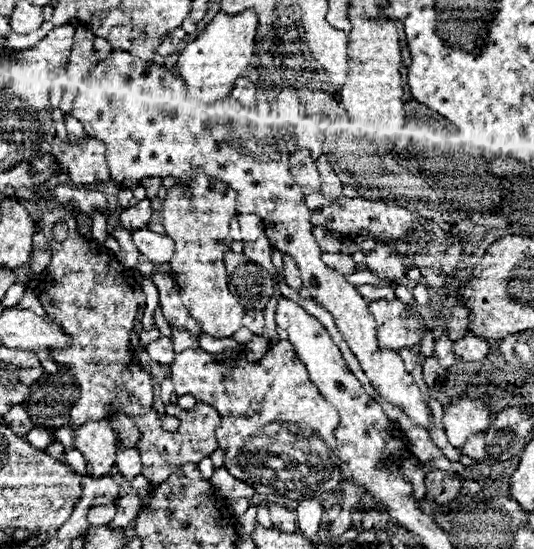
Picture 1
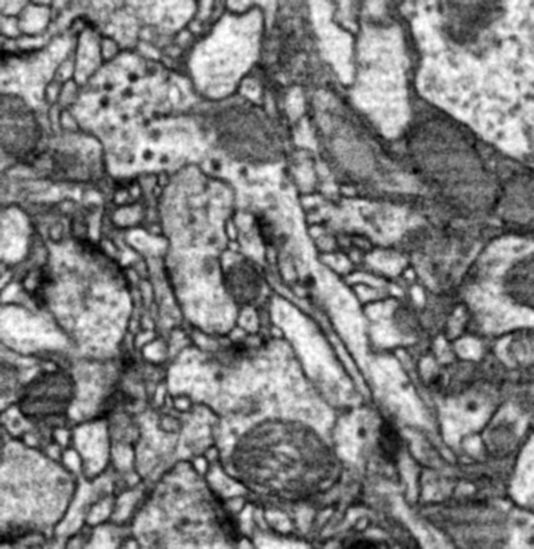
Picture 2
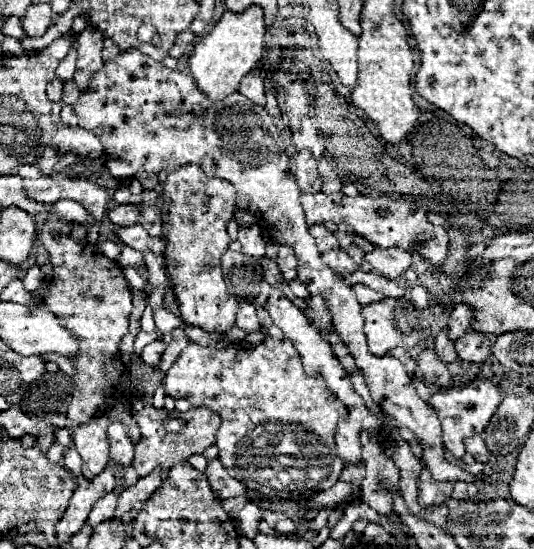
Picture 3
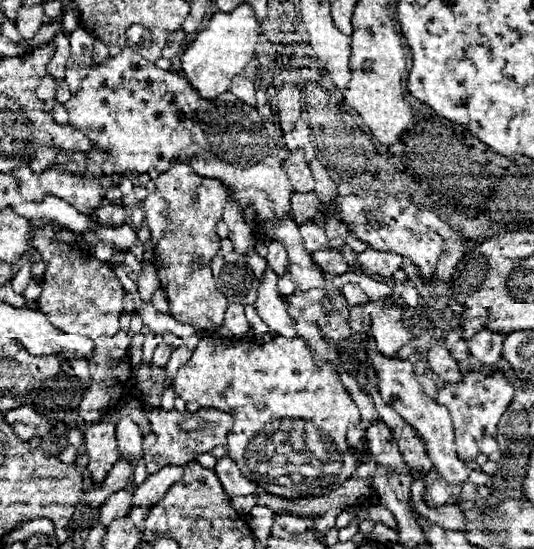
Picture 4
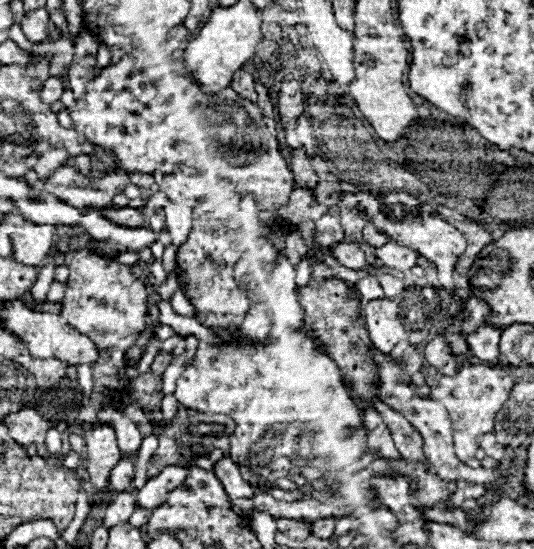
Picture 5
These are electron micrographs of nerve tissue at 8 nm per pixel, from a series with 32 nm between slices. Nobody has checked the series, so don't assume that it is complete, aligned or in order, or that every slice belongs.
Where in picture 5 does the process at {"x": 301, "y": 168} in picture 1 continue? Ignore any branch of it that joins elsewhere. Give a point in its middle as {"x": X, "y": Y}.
{"x": 302, "y": 169}

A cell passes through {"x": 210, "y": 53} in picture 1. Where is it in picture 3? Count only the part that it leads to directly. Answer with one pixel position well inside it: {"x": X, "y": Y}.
{"x": 231, "y": 51}

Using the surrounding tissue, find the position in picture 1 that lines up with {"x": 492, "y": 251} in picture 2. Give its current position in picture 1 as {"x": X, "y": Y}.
{"x": 497, "y": 252}

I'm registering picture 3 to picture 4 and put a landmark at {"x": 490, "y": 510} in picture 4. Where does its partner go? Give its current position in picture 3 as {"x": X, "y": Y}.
{"x": 480, "y": 510}

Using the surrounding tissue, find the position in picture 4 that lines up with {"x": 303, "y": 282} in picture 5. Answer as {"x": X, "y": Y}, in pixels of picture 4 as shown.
{"x": 287, "y": 286}

